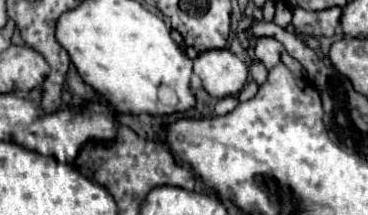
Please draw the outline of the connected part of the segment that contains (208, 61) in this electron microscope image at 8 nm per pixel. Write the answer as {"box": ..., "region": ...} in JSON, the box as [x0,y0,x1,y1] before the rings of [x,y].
{"box":[193,50,247,96],"region":[[[209,50],[193,60],[193,72],[201,78],[203,88],[215,96],[237,96],[247,82],[247,66],[229,50]]]}

